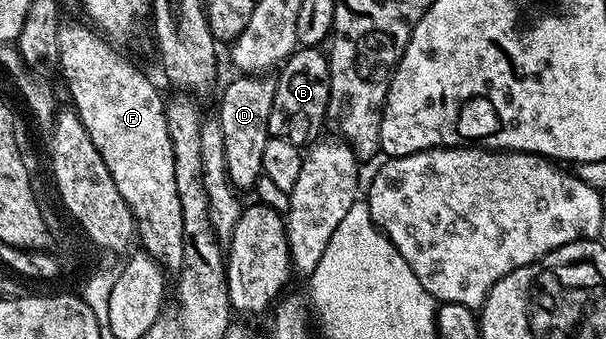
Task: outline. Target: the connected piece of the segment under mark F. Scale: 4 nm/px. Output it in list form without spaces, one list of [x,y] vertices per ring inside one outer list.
[[[70,18],[60,20],[59,33],[57,34],[57,43],[61,46],[58,71],[60,73],[63,72],[64,78],[67,79],[67,92],[71,95],[72,102],[75,103],[72,104],[73,111],[81,118],[89,138],[93,138],[93,146],[97,146],[97,154],[101,154],[109,174],[113,174],[113,182],[117,182],[117,190],[121,190],[121,198],[125,198],[125,202],[133,214],[138,243],[143,243],[143,246],[141,246],[142,251],[151,256],[162,269],[170,270],[171,268],[171,270],[178,270],[183,261],[183,211],[181,210],[181,198],[177,198],[177,178],[175,177],[175,167],[173,166],[173,142],[169,138],[169,130],[165,126],[165,96],[159,93],[158,86],[137,65],[130,64],[119,53],[122,51],[118,47],[112,46],[102,35],[97,34],[94,27],[88,26],[82,19],[80,20],[70,20]]]

